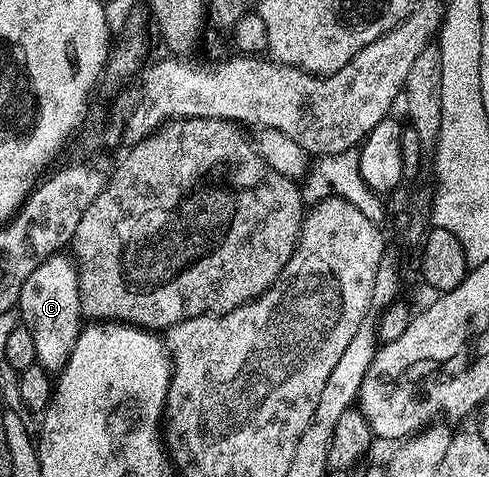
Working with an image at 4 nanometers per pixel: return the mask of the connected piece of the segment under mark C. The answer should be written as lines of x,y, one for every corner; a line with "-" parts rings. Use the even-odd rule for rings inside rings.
59,253
48,257
44,265
36,265
28,281
24,281
24,289
20,289
16,311
20,316
21,326
32,333
32,345
36,345
37,366
51,373
62,371
68,357
72,357
72,349
84,326
78,270
69,254

